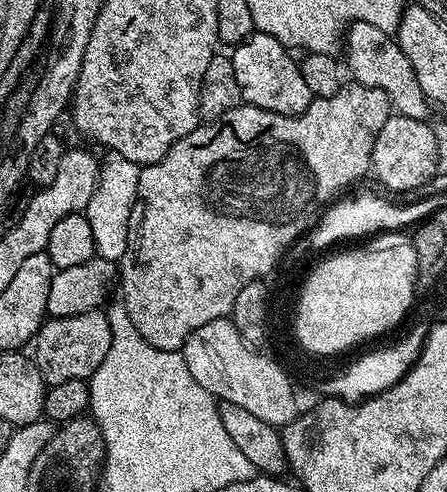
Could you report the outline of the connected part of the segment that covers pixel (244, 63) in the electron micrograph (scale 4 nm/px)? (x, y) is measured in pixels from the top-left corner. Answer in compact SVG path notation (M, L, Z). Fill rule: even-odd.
M250 34L241 45L230 51L233 73L237 76L237 88L241 88L243 102L248 106L265 108L281 116L297 116L309 108L313 95L299 71L296 55L273 36Z

